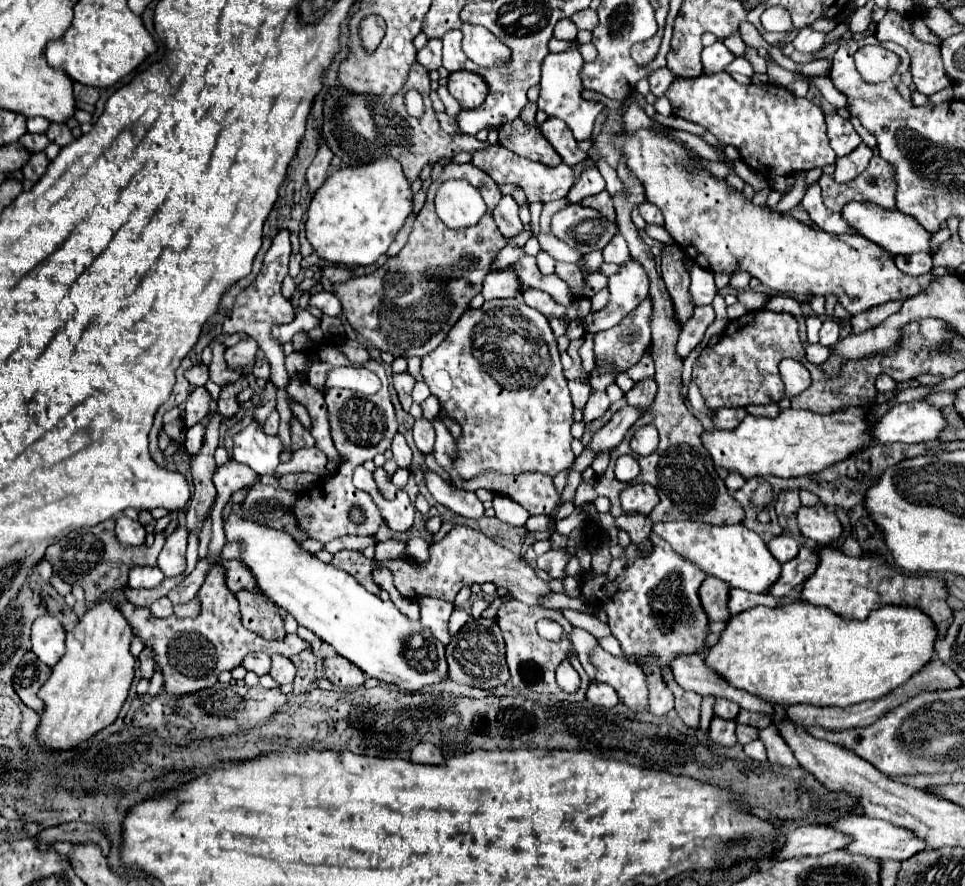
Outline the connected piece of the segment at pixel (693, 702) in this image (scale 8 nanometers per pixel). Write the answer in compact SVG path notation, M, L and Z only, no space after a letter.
M663 668L662 673L664 679L667 679L669 687L673 689L673 695L675 695L675 711L677 711L677 715L683 719L685 725L689 725L689 727L699 727L701 695L697 695L697 693L693 693L693 691L681 689L681 687L675 683L673 674L668 668Z

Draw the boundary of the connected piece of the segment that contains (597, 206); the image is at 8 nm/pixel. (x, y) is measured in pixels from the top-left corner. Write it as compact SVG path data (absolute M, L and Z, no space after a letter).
M601 191L599 195L593 195L593 197L587 197L581 205L585 207L591 207L595 211L599 211L607 221L613 221L615 223L615 209L613 209L613 201L611 201L611 195L607 191Z

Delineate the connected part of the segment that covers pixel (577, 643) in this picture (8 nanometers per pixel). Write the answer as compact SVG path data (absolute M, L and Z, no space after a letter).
M573 627L573 631L571 631L571 643L573 643L573 647L577 649L579 661L581 661L581 665L587 669L587 675L593 679L593 677L595 677L595 667L589 663L589 657L587 657L587 655L589 655L591 649L597 647L597 639L595 639L591 633Z

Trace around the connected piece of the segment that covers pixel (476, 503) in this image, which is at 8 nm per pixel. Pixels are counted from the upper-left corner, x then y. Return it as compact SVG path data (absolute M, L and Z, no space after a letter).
M431 471L427 473L425 481L427 481L429 493L437 499L437 503L449 507L453 513L457 513L461 517L467 517L467 519L483 517L483 503L477 499L475 493L455 489L451 483L443 481L441 477L437 477Z

